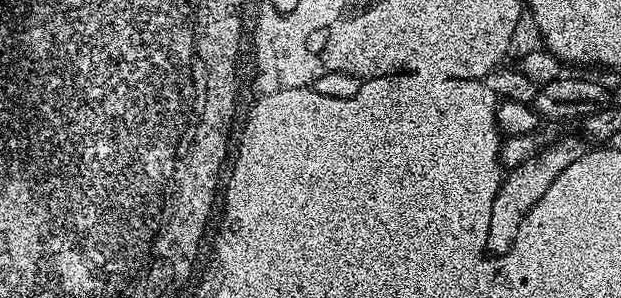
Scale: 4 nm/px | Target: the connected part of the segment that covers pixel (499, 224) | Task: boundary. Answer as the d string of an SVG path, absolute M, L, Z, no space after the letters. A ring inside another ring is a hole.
M577 136L559 143L558 146L551 146L542 149L540 154L519 164L502 177L501 187L495 196L495 204L491 204L487 239L487 250L490 255L500 256L509 251L511 244L515 244L515 236L519 236L519 228L531 212L531 208L535 208L535 204L543 200L547 188L551 188L554 180L560 178L563 168L571 168L571 164L575 164L575 160L579 160L583 153L582 139Z

